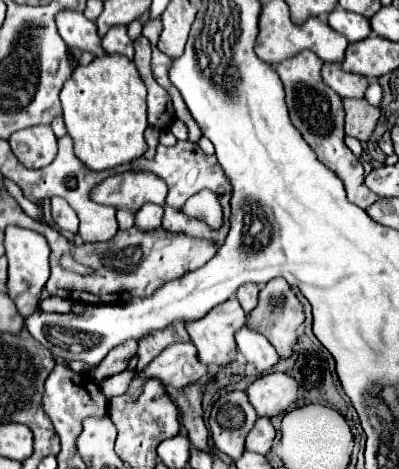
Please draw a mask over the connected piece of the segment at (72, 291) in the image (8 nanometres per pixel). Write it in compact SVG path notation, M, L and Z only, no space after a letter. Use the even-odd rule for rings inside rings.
M23 212L23 228L43 234L51 246L51 278L45 284L47 292L51 296L59 296L59 298L83 302L83 304L115 304L115 302L125 304L131 298L151 296L161 284L181 278L185 272L201 268L217 252L217 246L209 240L199 240L185 234L173 234L163 228L155 228L151 232L143 232L137 228L129 228L125 232L119 230L107 242L95 242L95 244L83 244L83 246L75 246L59 232L29 218L25 212ZM63 254L71 254L77 262L95 268L97 274L81 276L73 270L65 270L59 264L59 258Z

